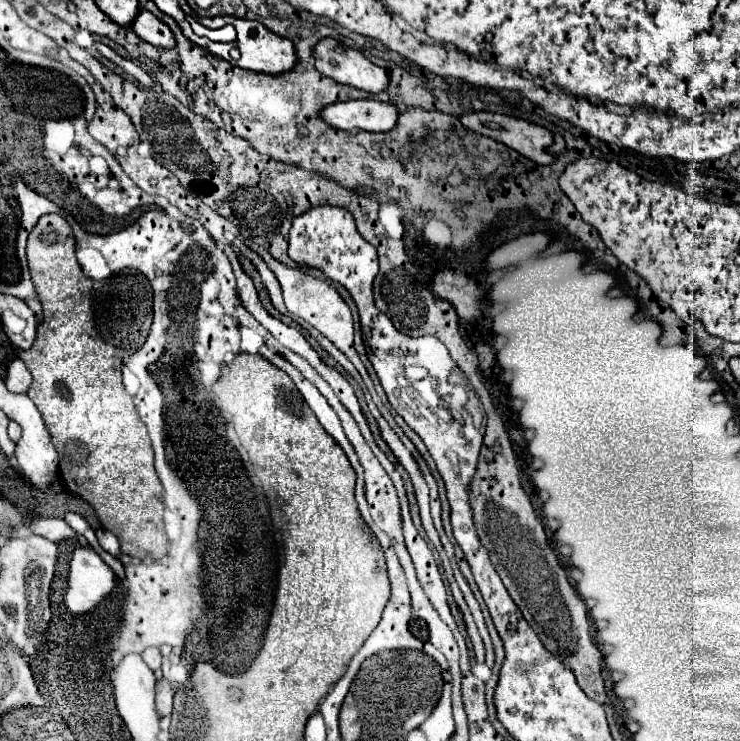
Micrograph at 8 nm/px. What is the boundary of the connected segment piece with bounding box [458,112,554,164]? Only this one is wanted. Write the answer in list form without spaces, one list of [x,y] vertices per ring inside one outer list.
[[[470,112],[458,118],[468,130],[494,138],[522,156],[534,160],[536,164],[552,164],[554,156],[550,152],[552,134],[538,124],[522,118],[492,114],[492,112]]]

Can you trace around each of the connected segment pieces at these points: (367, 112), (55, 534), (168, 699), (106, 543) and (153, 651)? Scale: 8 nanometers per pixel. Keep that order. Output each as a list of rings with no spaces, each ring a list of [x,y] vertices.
[[[346,100],[338,104],[330,104],[322,110],[322,118],[340,130],[368,130],[368,132],[388,132],[398,122],[398,106],[392,102],[380,100]]]
[[[34,518],[34,520],[26,520],[26,524],[32,528],[34,534],[40,534],[40,536],[44,536],[48,540],[54,540],[54,542],[76,538],[76,532],[64,520]]]
[[[160,680],[156,684],[156,710],[160,716],[170,716],[172,712],[172,698],[174,692],[166,680]]]
[[[100,528],[100,530],[96,530],[96,538],[98,538],[98,542],[100,542],[102,550],[106,550],[108,554],[112,554],[112,556],[116,556],[116,558],[122,554],[122,552],[120,552],[118,538],[116,538],[112,532],[108,532],[108,530]]]
[[[148,648],[148,650],[144,650],[144,652],[142,652],[142,658],[144,658],[144,662],[146,662],[152,670],[158,670],[160,664],[162,664],[162,654],[160,654],[158,648]]]

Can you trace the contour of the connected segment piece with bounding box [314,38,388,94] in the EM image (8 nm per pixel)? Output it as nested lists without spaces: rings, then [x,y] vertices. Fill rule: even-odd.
[[[322,38],[314,46],[314,66],[320,74],[366,92],[382,92],[388,88],[384,68],[372,64],[360,50],[346,48],[340,40]]]

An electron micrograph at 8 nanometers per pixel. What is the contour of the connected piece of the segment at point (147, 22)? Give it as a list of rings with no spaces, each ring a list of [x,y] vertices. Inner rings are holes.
[[[140,8],[138,16],[134,18],[134,24],[132,24],[132,30],[146,42],[154,44],[154,46],[162,46],[162,48],[174,48],[176,46],[176,40],[174,40],[174,34],[170,32],[170,28],[160,22],[152,12]]]

